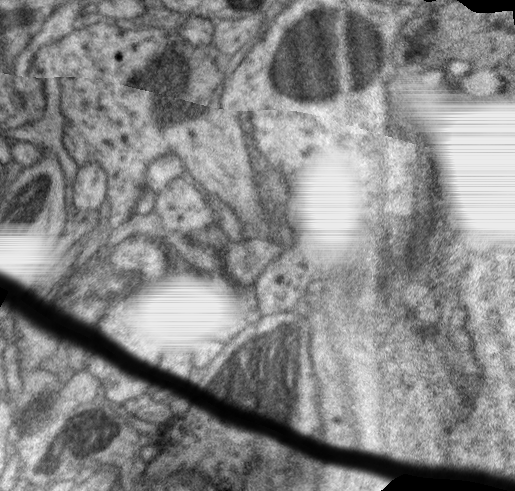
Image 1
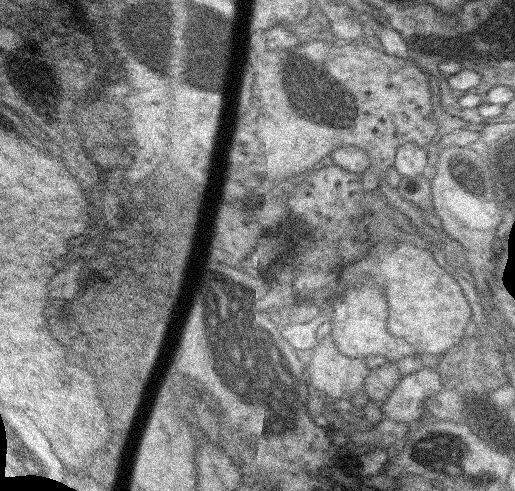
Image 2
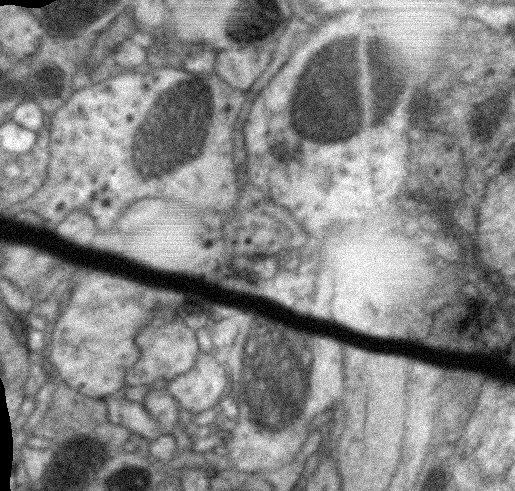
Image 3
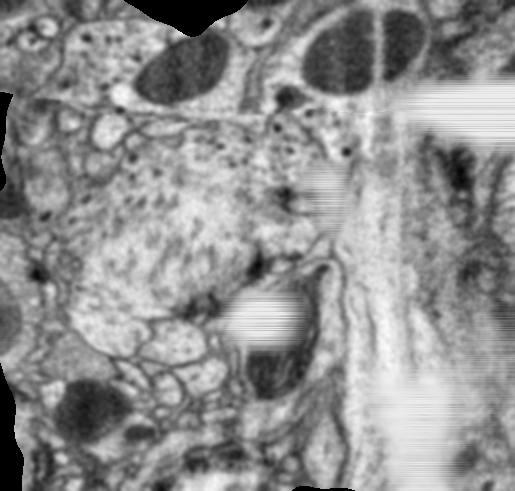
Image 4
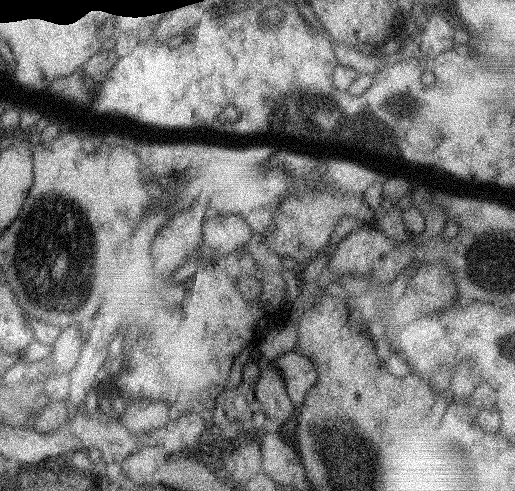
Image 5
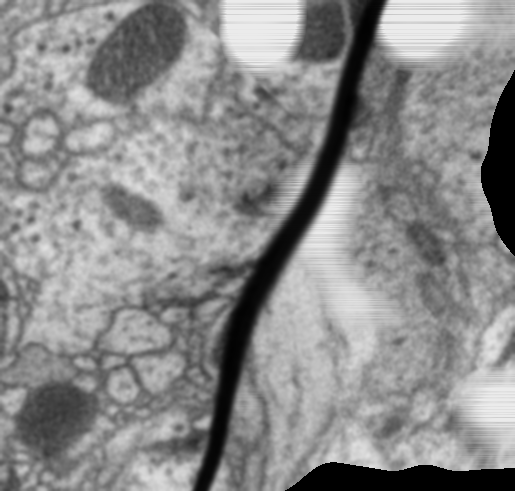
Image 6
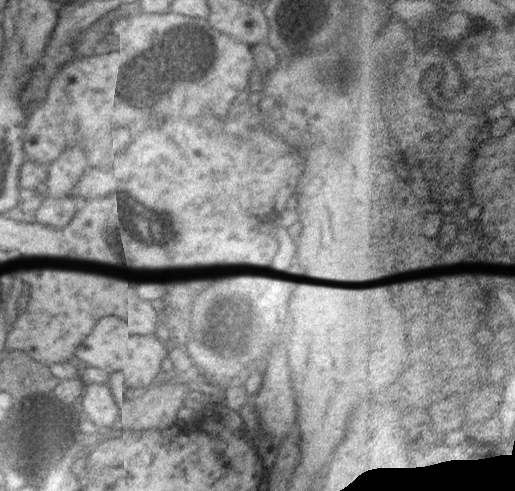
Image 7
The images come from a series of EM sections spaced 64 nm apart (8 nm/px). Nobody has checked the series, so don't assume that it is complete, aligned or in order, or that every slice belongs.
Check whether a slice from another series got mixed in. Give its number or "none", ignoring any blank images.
5

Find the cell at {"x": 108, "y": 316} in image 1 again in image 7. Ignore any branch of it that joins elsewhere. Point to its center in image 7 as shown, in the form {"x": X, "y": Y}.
{"x": 113, "y": 346}

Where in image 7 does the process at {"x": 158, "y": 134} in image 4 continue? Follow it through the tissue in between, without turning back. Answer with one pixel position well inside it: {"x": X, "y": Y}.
{"x": 98, "y": 183}

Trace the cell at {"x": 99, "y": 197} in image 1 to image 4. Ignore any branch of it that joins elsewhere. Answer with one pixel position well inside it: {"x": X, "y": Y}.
{"x": 110, "y": 127}

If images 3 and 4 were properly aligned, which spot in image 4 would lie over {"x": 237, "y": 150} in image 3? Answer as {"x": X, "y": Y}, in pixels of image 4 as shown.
{"x": 248, "y": 93}

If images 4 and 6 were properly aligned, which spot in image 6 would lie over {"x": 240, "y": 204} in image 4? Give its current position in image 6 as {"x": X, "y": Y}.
{"x": 201, "y": 222}

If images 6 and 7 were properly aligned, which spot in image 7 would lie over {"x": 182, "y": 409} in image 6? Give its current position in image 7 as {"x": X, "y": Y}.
{"x": 169, "y": 398}

